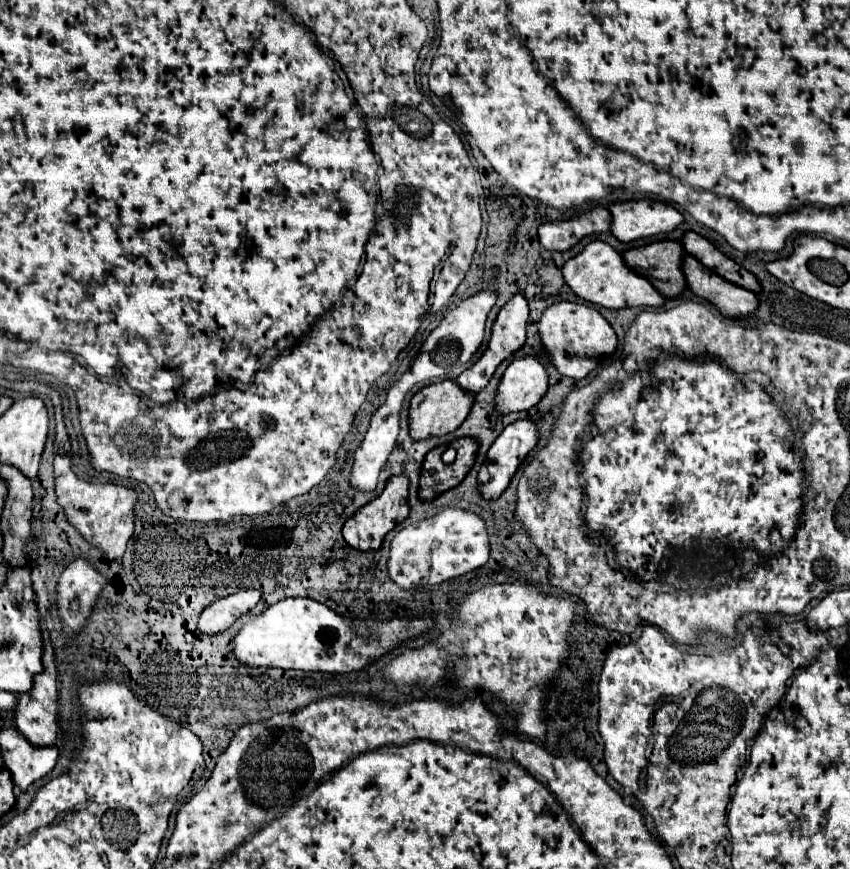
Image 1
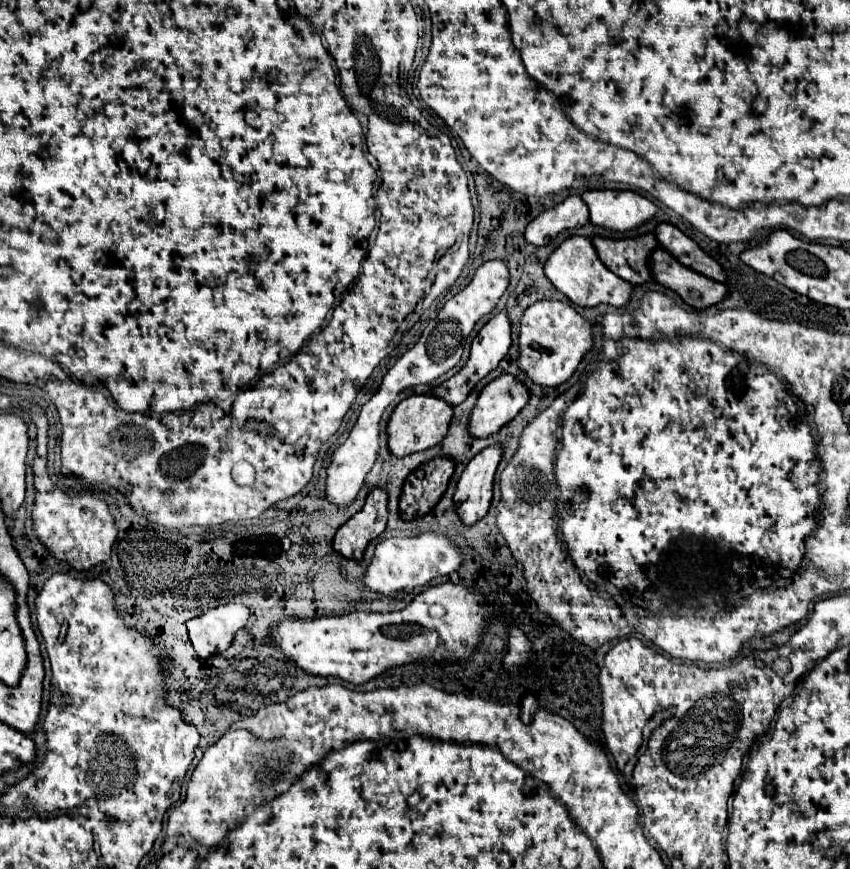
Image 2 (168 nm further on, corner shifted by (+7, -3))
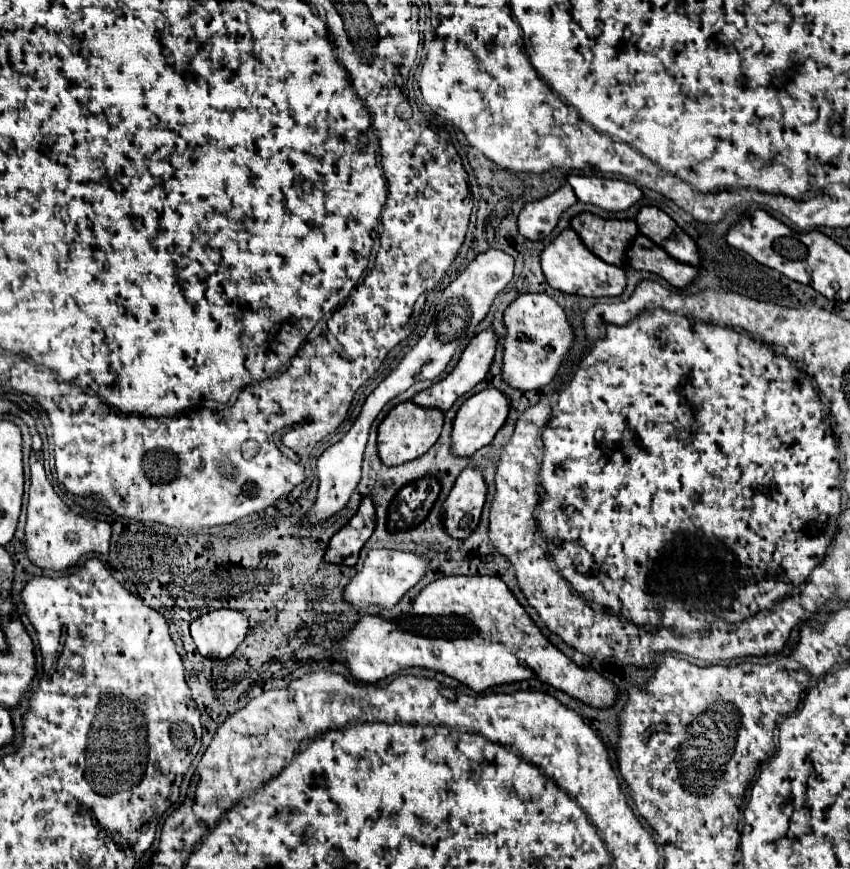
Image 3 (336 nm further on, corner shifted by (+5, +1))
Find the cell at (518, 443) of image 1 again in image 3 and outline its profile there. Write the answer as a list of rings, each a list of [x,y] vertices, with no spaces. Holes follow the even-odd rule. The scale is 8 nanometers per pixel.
[[[468,465],[456,479],[442,507],[444,527],[452,537],[464,539],[476,529],[486,501],[486,493],[488,489],[482,471],[476,465]]]

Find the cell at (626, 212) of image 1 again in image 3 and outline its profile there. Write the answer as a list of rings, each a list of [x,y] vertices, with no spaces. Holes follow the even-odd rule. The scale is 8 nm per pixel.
[[[570,175],[568,183],[582,203],[596,205],[610,213],[626,211],[644,197],[644,193],[634,183],[626,183],[620,179]]]

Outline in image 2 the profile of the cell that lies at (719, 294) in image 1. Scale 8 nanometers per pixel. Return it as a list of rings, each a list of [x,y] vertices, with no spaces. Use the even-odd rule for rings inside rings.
[[[654,251],[654,259],[650,259],[650,267],[654,267],[654,281],[676,291],[684,303],[690,307],[702,309],[722,301],[726,295],[726,285],[714,279],[708,279],[682,263],[678,263],[668,251]]]

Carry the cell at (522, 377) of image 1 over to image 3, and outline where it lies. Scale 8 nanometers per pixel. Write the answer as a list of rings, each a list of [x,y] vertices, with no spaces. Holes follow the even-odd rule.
[[[488,387],[480,393],[472,395],[456,413],[454,431],[452,431],[452,453],[468,457],[468,455],[476,453],[480,447],[488,445],[494,439],[496,431],[504,425],[508,411],[510,411],[510,397],[506,397],[502,391],[498,391],[494,387]]]

